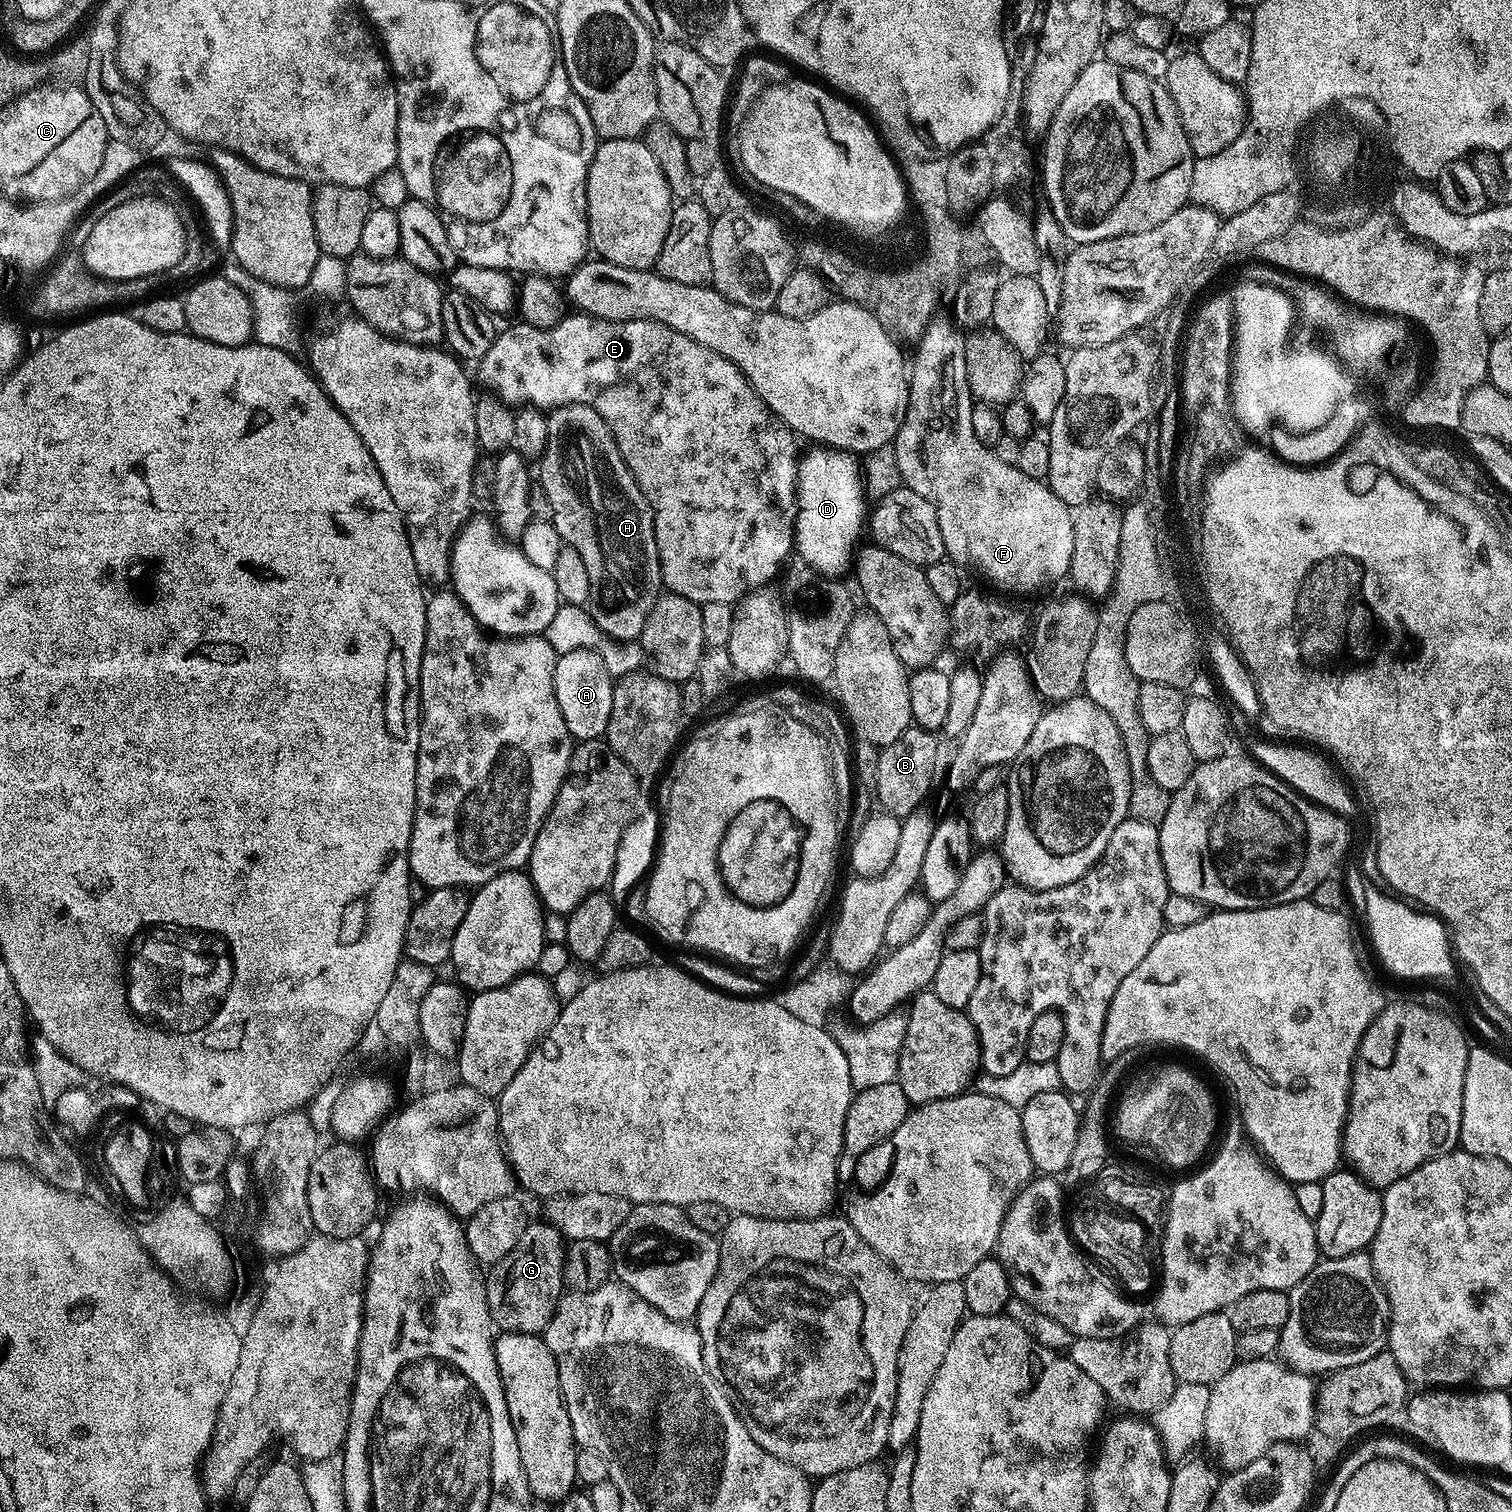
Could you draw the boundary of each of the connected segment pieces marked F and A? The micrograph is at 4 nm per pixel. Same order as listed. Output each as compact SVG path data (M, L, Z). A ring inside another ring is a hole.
M940 319L929 324L915 345L916 357L910 360L908 409L894 441L898 470L903 483L934 506L945 553L957 565L969 564L978 575L997 584L1001 593L1036 592L1068 576L1070 558L1074 558L1073 509L1045 481L1022 474L1016 465L1002 462L989 445L978 442L970 423L974 399L967 382L966 336L955 323Z
M589 646L559 653L554 670L554 694L558 698L558 710L562 710L562 718L566 718L566 730L570 730L573 741L599 740L607 733L610 722L610 706L614 702L612 685L614 677L606 670L606 662L596 653L595 647Z

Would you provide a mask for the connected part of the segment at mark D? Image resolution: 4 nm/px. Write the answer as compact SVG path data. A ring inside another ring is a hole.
M812 446L809 447L809 452L799 457L800 469L796 475L796 534L794 537L794 548L800 556L805 560L806 563L810 564L811 569L819 570L823 575L826 576L835 576L837 578L843 577L845 574L844 571L849 571L850 565L854 560L854 547L852 548L852 543L856 540L856 535L860 532L860 527L865 527L866 524L866 508L864 512L864 502L865 500L865 487L862 479L862 468L858 463L857 457L850 452L842 452L838 448L825 448L823 446Z

